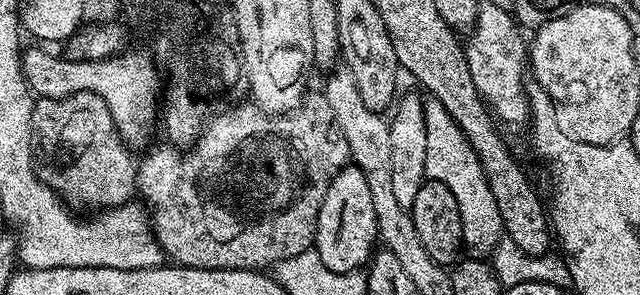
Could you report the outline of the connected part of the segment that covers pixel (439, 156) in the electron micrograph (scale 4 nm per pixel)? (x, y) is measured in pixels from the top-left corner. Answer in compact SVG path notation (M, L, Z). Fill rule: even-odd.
M426 96L425 122L427 123L427 173L430 178L440 179L455 195L455 203L459 207L459 215L463 223L463 245L473 255L492 254L494 247L501 241L503 226L499 207L495 203L495 195L491 195L491 187L485 178L483 167L475 151L461 128L447 115L443 103Z

